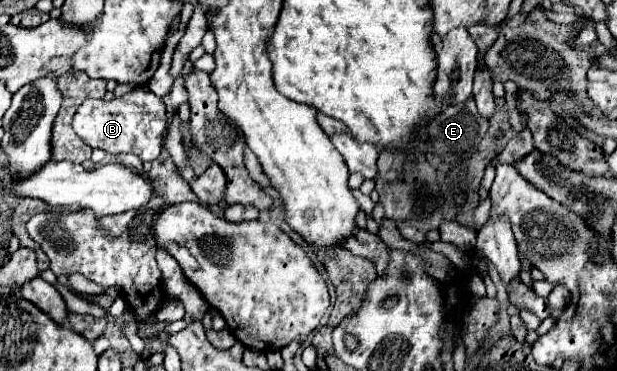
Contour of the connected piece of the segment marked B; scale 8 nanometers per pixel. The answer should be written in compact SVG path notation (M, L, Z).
M135 88L127 96L113 98L111 102L89 98L79 106L79 110L73 118L73 130L91 148L101 148L109 154L123 154L123 152L125 154L137 154L143 162L147 162L147 160L155 160L163 150L163 136L167 132L167 108L165 108L165 102L161 98L157 98L155 94L151 94L145 88Z

